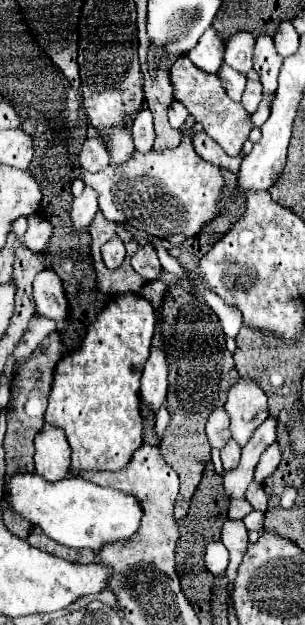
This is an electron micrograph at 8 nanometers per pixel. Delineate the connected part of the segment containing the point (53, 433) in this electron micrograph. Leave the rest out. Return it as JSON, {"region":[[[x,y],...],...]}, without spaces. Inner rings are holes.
{"region":[[[44,425],[34,439],[36,471],[48,481],[58,481],[68,475],[70,467],[70,445],[64,431],[52,425]]]}

